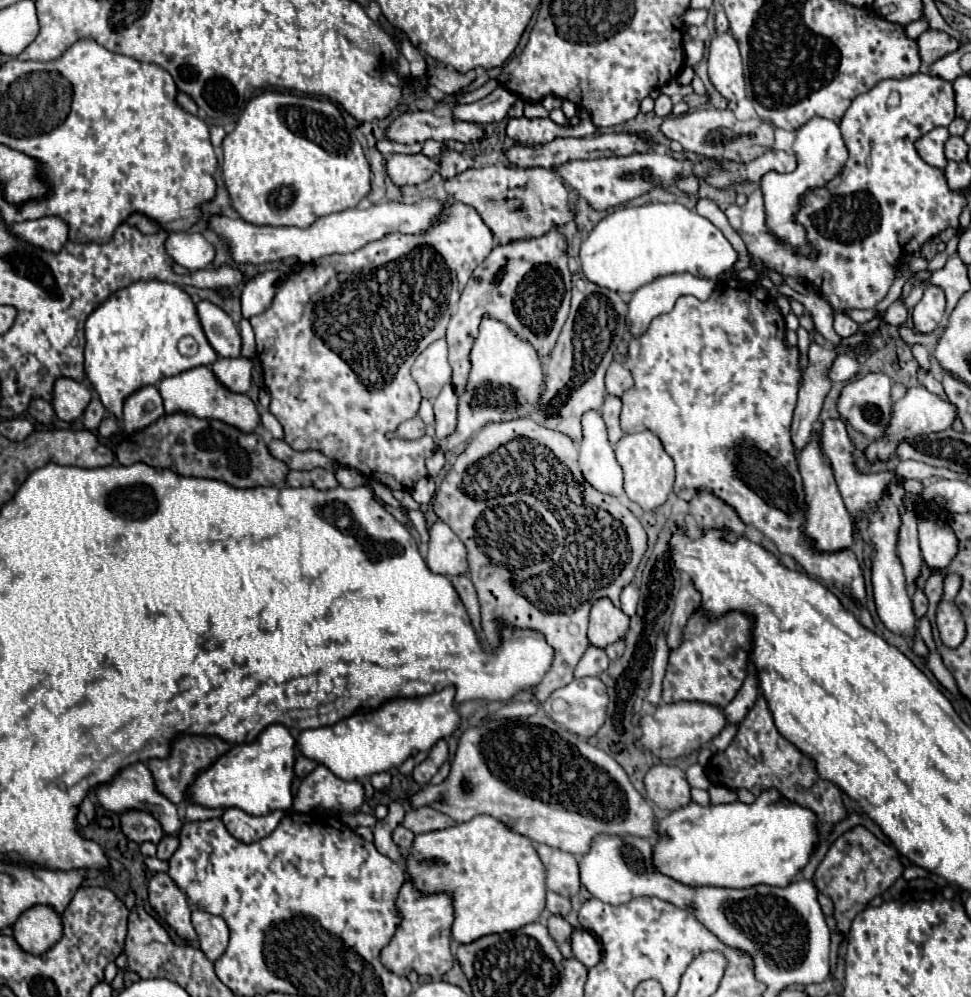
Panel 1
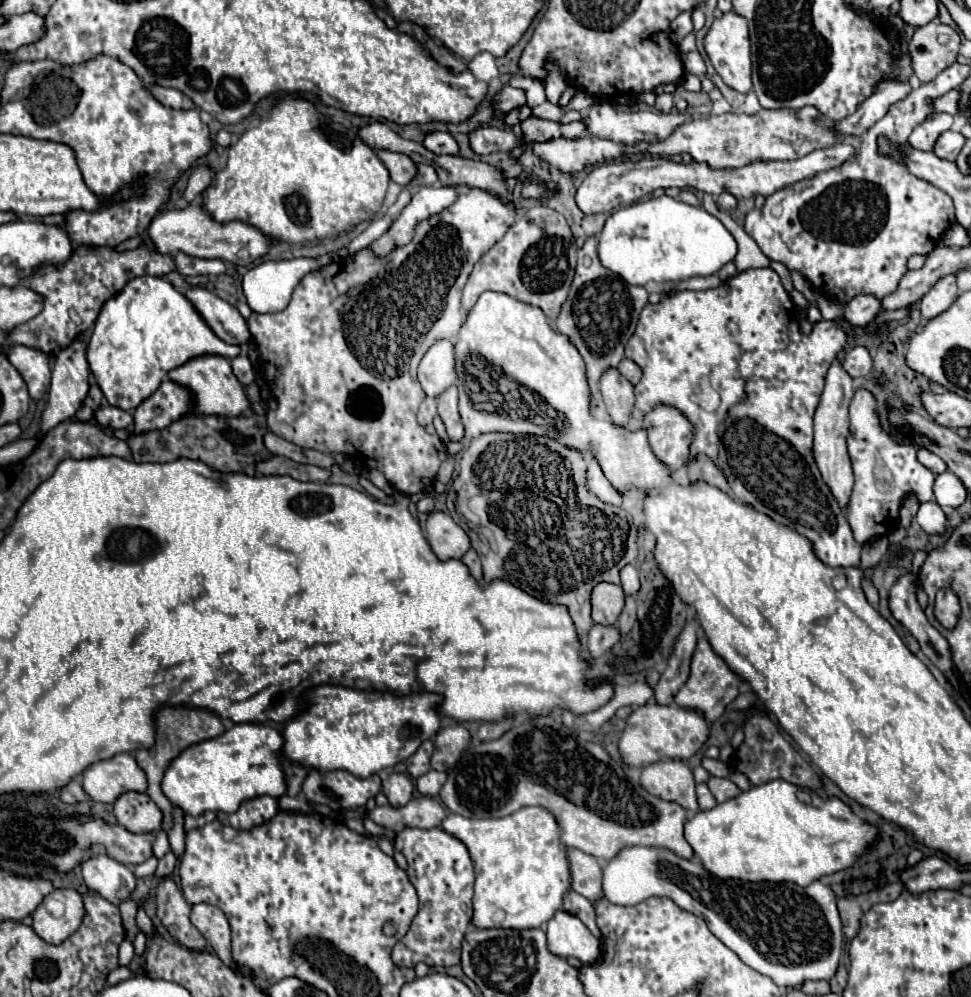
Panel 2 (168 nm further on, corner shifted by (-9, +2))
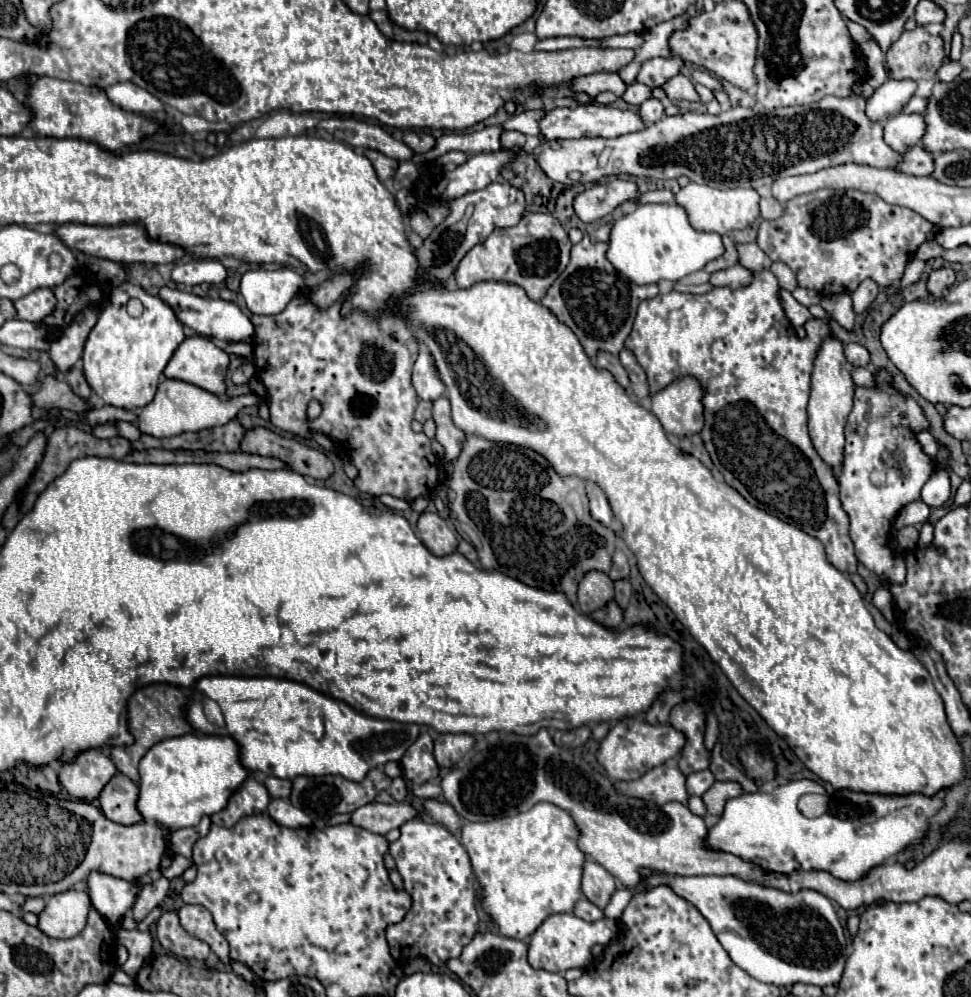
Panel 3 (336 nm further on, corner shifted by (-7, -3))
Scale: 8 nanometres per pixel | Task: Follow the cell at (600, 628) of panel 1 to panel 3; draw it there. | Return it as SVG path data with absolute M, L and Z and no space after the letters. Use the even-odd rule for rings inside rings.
M586 573L578 585L578 609L586 615L614 597L614 583L606 573Z

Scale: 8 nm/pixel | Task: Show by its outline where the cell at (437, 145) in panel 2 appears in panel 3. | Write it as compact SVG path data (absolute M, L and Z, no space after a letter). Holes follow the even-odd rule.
M404 131L402 141L416 153L426 153L434 147L434 137L426 131Z

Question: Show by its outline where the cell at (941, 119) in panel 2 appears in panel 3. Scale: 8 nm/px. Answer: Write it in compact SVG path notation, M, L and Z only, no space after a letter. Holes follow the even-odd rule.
M898 113L892 117L884 127L884 141L896 149L898 153L904 153L912 145L918 145L922 135L926 131L926 123L922 115L906 115Z

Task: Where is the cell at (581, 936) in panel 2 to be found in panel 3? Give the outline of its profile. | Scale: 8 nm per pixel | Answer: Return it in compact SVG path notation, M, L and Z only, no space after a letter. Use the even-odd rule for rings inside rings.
M558 913L550 915L538 929L532 933L528 941L528 963L534 969L544 969L552 973L564 973L566 969L578 967L584 969L590 963L594 945L608 945L618 935L618 923L612 919L600 921L584 921L574 913Z

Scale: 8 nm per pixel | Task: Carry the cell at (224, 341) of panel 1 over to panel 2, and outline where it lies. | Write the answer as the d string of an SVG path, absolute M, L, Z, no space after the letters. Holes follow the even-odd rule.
M194 286L186 292L186 298L196 306L200 316L206 320L206 324L214 330L214 334L220 340L236 346L250 342L246 320L234 306L220 300L214 292Z

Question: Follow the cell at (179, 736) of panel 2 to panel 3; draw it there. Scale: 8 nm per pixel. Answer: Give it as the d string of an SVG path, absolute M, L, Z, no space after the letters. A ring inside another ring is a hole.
M152 683L152 685L142 685L140 689L136 689L134 695L128 699L128 731L132 733L134 743L124 747L110 747L110 759L116 765L116 769L122 771L126 777L130 777L134 783L138 783L138 761L154 743L168 737L192 733L190 725L184 721L182 707L186 703L188 703L186 695L176 685Z

